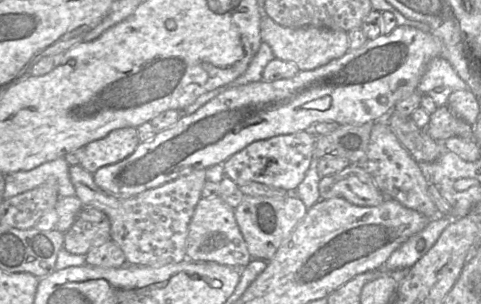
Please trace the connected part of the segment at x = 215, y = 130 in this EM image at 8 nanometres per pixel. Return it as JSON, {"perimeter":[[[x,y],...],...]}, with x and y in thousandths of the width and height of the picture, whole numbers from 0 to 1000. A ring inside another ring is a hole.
{"perimeter":[[[827,82],[811,112],[792,112],[763,135],[748,158],[726,164],[711,188],[688,197],[653,230],[622,234],[601,260],[565,270],[543,260],[470,296],[407,368],[395,378],[380,375],[360,414],[326,434],[316,461],[291,467],[279,500],[260,523],[206,553],[193,569],[195,599],[204,615],[241,648],[266,651],[403,563],[462,539],[530,464],[649,428],[653,411],[669,401],[751,411],[800,395],[830,332],[869,299],[869,280],[890,207],[917,181],[917,141],[894,105]]]}

